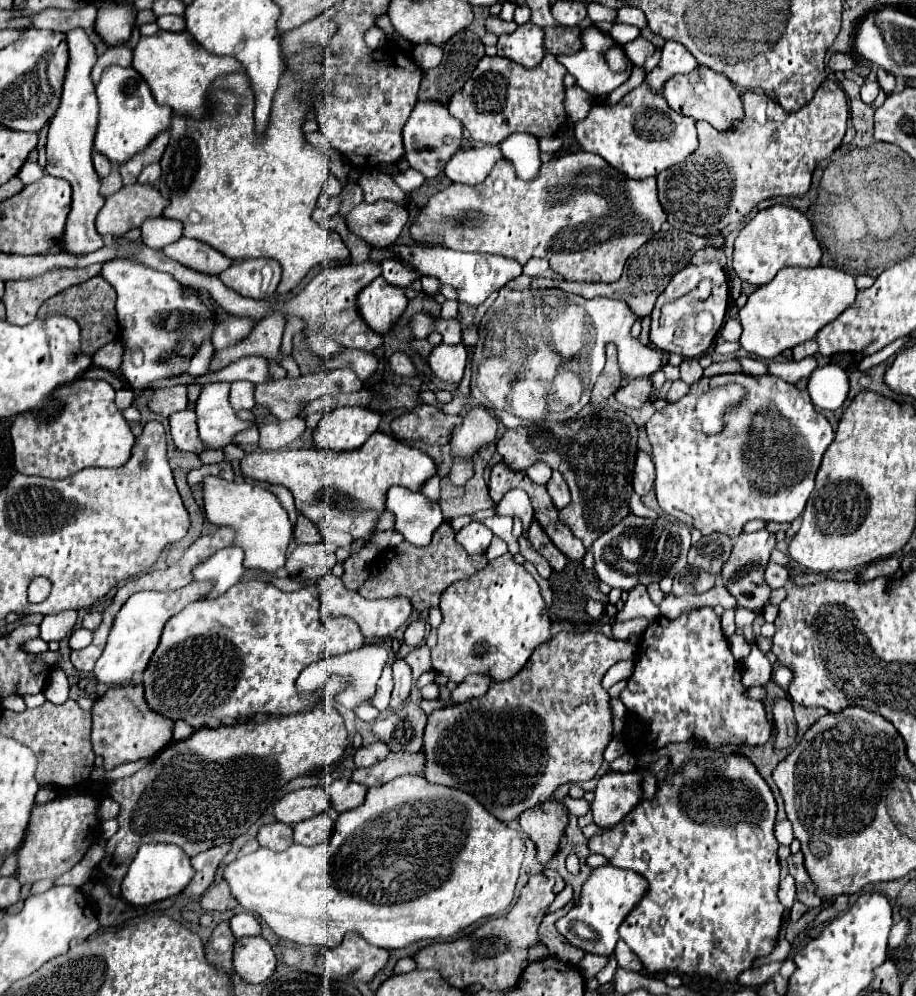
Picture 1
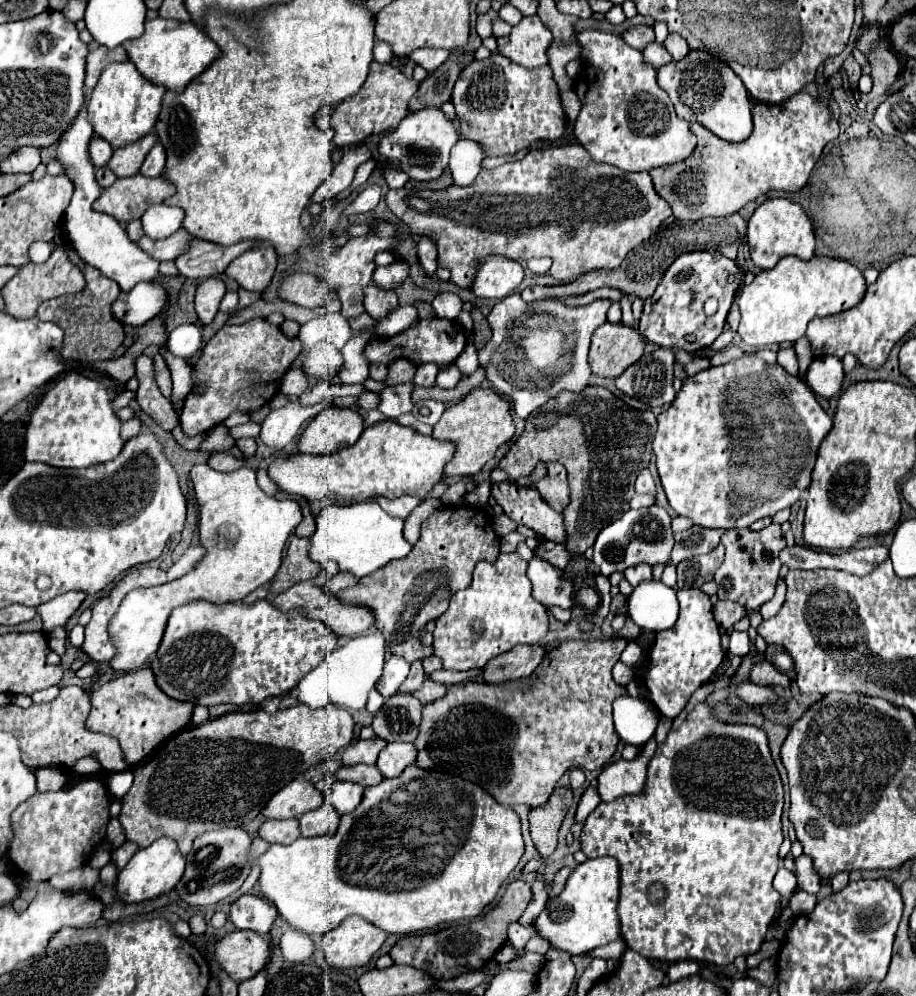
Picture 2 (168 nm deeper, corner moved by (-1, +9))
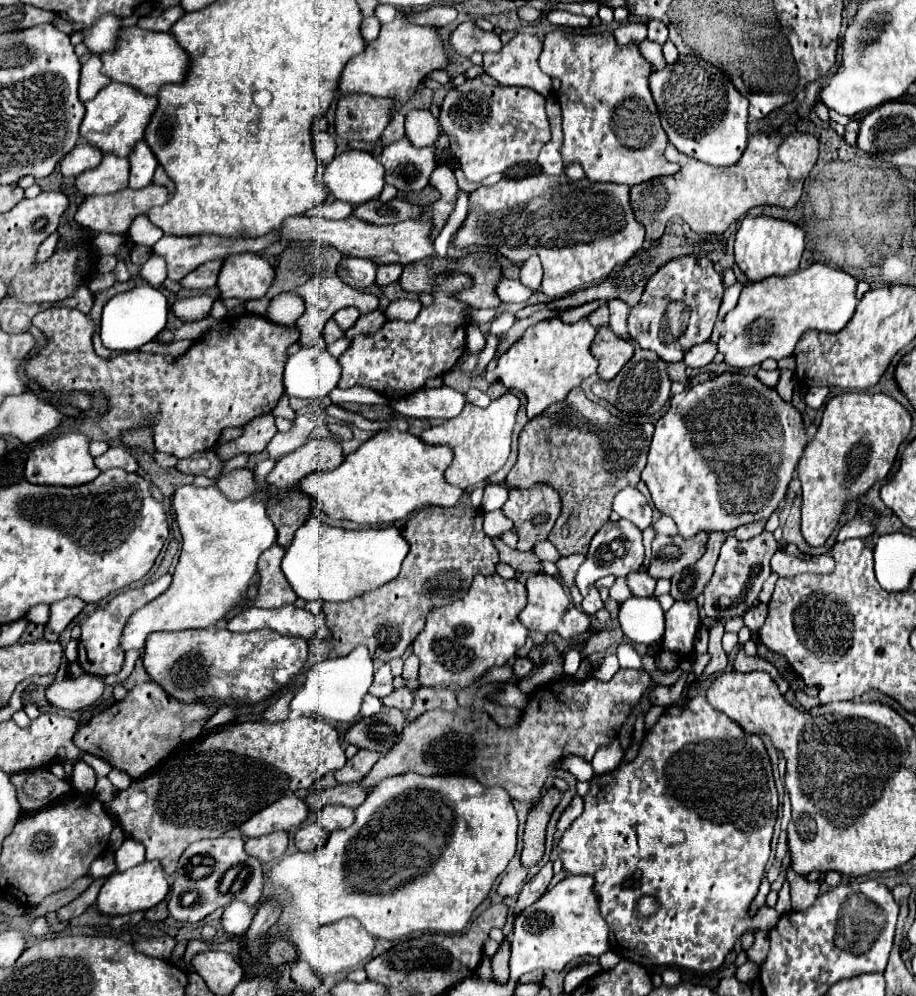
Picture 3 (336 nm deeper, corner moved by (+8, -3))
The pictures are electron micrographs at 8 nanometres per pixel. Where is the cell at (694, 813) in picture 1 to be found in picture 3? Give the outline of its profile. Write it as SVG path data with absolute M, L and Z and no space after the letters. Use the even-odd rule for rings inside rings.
M697 696L689 700L687 708L679 716L661 716L659 722L651 728L651 732L643 738L641 750L637 758L629 764L617 766L613 772L603 776L593 776L591 790L587 792L585 800L585 812L565 830L561 842L559 842L559 860L563 862L563 868L569 874L589 874L595 878L595 892L599 896L599 912L609 924L609 946L613 952L627 960L635 960L639 966L663 966L663 968L689 968L697 972L715 972L723 966L727 954L733 950L735 942L747 932L747 930L765 930L769 932L779 922L779 912L775 908L769 908L763 904L753 916L749 912L751 902L757 896L759 882L765 870L765 864L769 860L769 844L773 836L773 826L777 820L777 790L773 784L771 774L771 762L767 756L767 750L757 734L745 734L739 724L729 720L725 714L713 710L705 696ZM639 894L651 894L659 900L659 912L651 918L643 918L635 910L635 902Z

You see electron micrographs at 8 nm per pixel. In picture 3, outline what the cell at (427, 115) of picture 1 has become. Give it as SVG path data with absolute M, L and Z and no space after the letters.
M407 136L387 144L379 154L379 162L385 168L385 184L403 192L423 190L429 184L431 172L437 168L435 148L417 148Z

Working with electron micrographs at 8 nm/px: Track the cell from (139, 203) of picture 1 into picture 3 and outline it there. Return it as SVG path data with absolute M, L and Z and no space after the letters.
M149 184L141 190L119 190L113 194L103 194L103 196L87 196L85 202L79 206L79 210L75 212L75 222L81 226L87 226L95 232L109 232L109 234L127 234L131 222L141 216L147 214L149 208L153 206L163 206L169 200L167 196L167 188L157 186L157 184Z

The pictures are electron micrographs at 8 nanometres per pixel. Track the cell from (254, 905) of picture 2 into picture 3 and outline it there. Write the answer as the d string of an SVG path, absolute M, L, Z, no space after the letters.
M231 902L223 912L221 924L227 934L243 936L255 918L255 912L257 912L255 906L249 906L245 902Z

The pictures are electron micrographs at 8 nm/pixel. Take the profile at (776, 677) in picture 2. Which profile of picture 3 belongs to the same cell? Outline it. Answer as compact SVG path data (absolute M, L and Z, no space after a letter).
M739 646L739 654L737 654L737 658L735 658L735 670L737 672L741 672L741 674L749 674L749 672L755 672L755 670L761 670L761 672L767 672L775 682L777 682L777 686L779 686L779 690L785 694L787 692L787 682L781 678L781 674L777 672L777 668L773 666L773 664L769 664L769 662L765 662L763 658L759 658L759 656L753 656L753 658L749 658L745 652L743 652L743 646Z

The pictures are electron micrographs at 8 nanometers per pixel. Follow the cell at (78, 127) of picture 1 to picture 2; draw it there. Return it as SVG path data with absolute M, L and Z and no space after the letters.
M86 106L80 110L80 114L76 116L72 128L68 132L64 132L64 136L58 142L58 160L66 166L66 174L68 178L74 182L74 196L72 202L64 214L64 228L66 228L66 238L70 242L70 246L80 254L80 258L98 268L104 276L112 278L118 282L118 286L128 292L132 290L138 282L152 282L158 278L158 260L154 260L150 254L146 254L142 248L138 248L138 244L130 242L130 238L126 236L124 228L118 224L118 220L114 220L112 216L100 214L96 210L92 210L94 200L100 196L102 188L96 182L94 176L94 166L88 158L88 142L94 136L92 126L88 124L86 118Z

